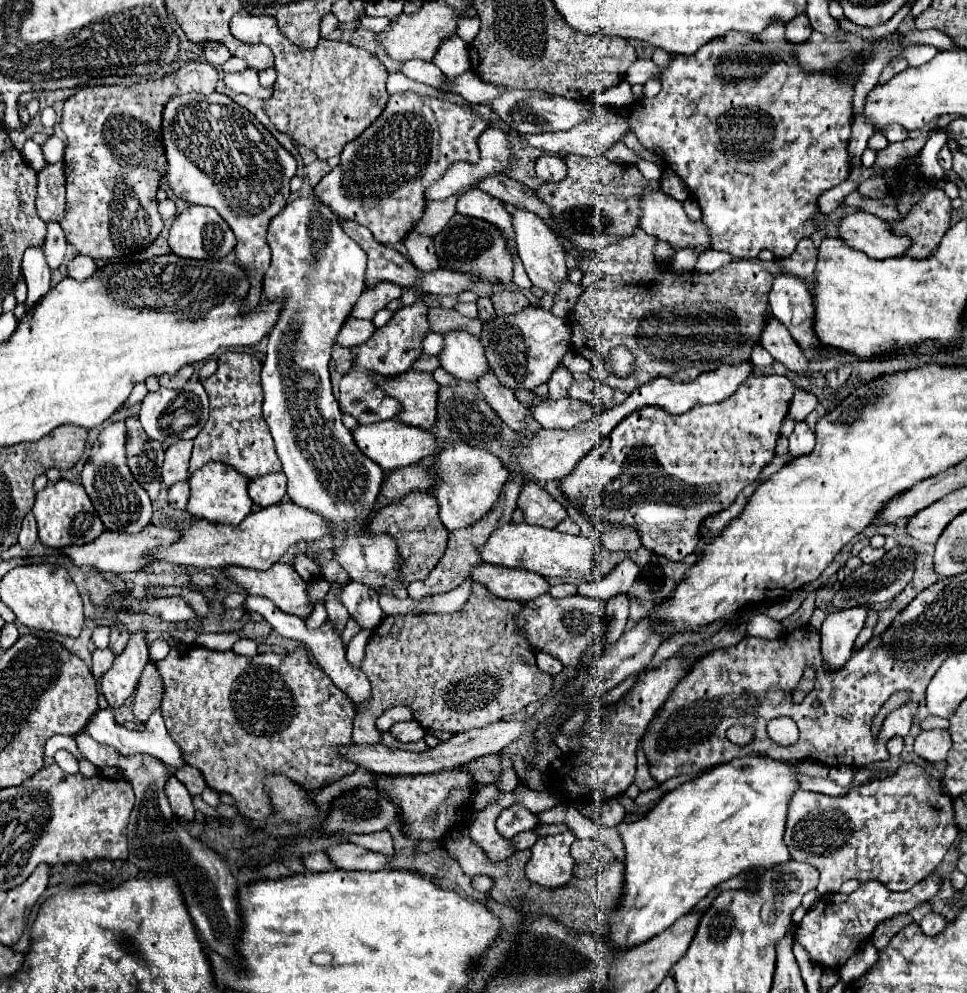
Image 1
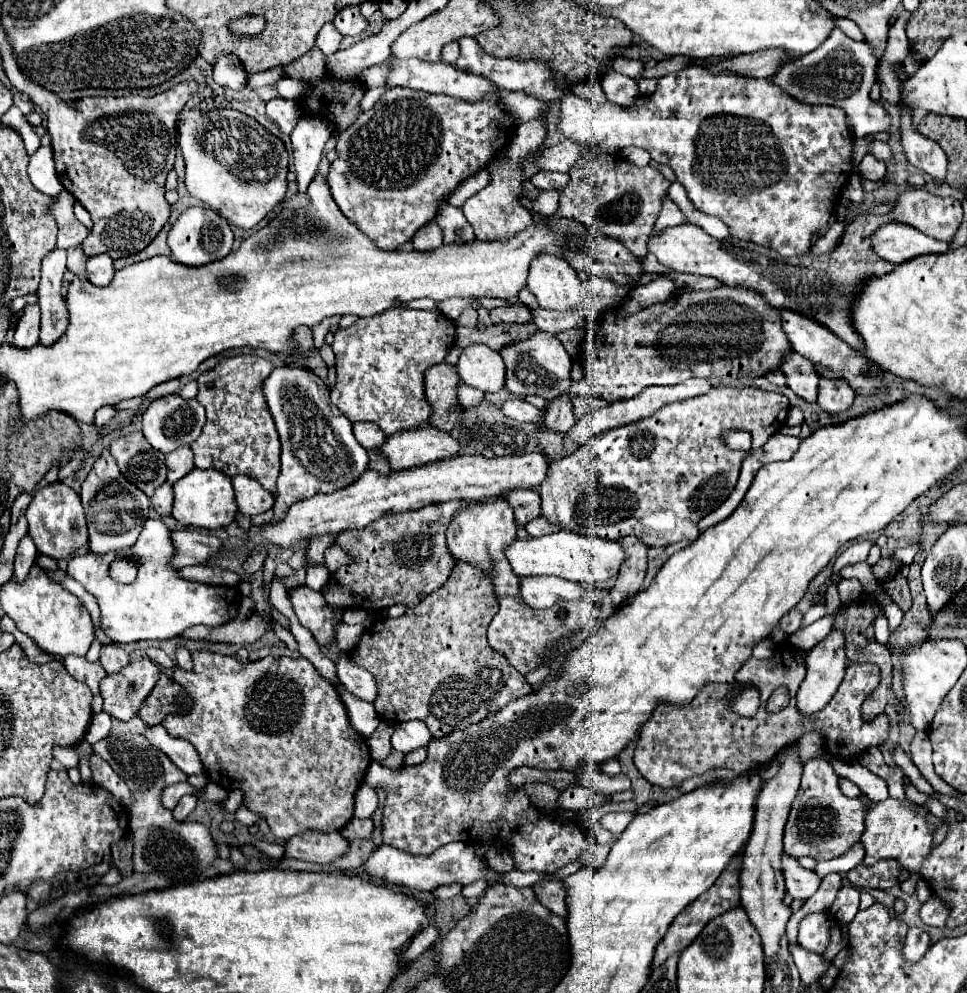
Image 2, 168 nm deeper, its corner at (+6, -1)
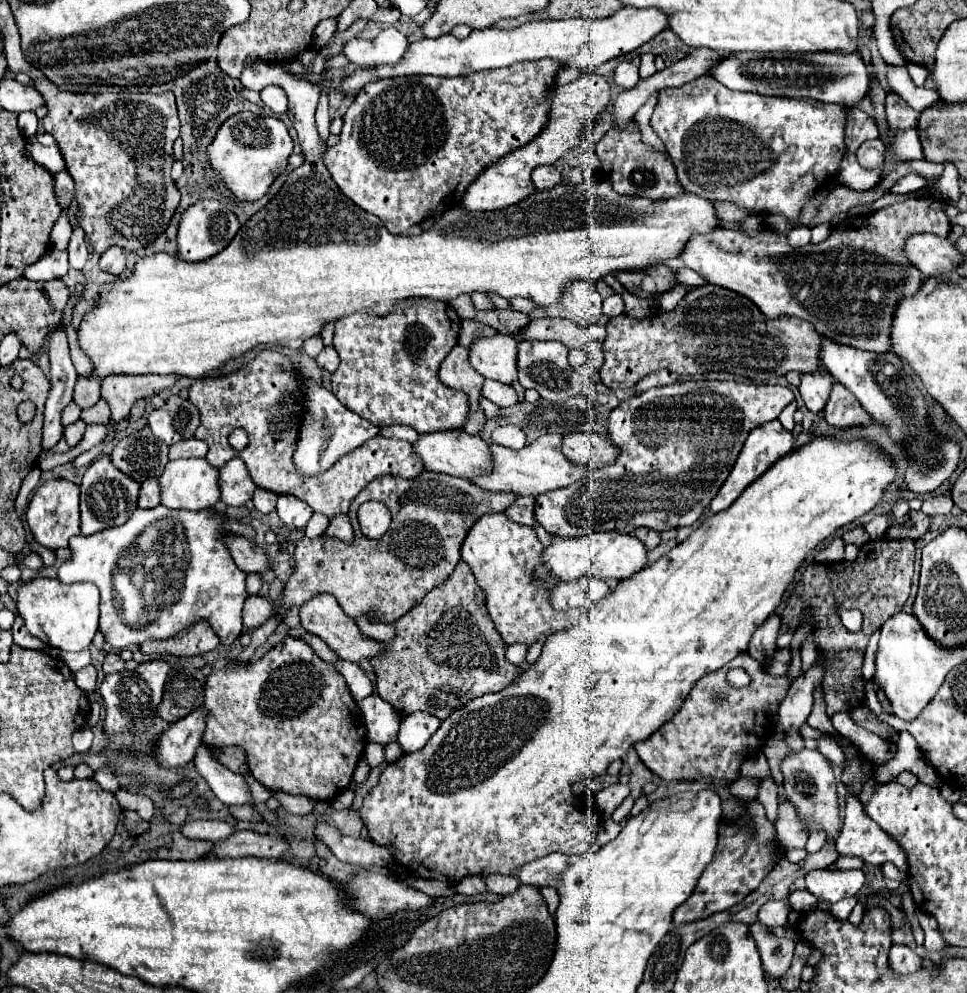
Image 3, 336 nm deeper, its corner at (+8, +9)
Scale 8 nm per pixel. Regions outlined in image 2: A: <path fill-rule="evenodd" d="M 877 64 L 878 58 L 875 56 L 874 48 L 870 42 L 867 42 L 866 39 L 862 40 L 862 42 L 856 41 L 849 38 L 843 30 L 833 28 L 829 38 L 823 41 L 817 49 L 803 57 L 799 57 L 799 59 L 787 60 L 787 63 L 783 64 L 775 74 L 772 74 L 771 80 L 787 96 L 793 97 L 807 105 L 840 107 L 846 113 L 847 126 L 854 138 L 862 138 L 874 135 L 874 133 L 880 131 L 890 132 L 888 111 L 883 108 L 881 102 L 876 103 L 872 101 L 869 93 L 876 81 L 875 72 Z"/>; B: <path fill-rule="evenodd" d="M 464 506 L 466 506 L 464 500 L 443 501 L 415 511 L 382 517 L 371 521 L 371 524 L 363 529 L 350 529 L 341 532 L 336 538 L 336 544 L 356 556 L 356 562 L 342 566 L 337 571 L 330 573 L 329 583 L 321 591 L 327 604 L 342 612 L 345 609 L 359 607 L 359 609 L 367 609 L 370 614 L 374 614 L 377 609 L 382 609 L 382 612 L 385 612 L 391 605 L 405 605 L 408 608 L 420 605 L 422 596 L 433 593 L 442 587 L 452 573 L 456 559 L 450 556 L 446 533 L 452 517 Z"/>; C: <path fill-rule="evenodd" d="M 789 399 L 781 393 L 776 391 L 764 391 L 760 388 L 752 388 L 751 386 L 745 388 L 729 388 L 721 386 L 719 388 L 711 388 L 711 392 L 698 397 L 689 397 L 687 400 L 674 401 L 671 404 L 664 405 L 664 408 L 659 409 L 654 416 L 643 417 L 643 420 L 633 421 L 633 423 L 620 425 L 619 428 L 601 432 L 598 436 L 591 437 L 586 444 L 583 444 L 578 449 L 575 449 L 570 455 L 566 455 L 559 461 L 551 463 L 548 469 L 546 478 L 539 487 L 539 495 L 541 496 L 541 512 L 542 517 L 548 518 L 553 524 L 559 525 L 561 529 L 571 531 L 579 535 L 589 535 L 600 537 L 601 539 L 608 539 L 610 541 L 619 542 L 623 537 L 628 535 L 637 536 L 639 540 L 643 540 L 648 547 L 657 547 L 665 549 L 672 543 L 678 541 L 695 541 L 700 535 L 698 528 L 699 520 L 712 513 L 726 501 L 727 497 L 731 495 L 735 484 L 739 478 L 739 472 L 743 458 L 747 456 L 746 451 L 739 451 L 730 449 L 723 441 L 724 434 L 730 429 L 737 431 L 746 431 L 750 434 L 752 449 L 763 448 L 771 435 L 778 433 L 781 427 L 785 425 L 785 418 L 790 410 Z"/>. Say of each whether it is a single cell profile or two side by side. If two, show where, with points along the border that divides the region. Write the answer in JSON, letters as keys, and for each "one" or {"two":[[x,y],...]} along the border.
{"A":"one","B":"one","C":"one"}

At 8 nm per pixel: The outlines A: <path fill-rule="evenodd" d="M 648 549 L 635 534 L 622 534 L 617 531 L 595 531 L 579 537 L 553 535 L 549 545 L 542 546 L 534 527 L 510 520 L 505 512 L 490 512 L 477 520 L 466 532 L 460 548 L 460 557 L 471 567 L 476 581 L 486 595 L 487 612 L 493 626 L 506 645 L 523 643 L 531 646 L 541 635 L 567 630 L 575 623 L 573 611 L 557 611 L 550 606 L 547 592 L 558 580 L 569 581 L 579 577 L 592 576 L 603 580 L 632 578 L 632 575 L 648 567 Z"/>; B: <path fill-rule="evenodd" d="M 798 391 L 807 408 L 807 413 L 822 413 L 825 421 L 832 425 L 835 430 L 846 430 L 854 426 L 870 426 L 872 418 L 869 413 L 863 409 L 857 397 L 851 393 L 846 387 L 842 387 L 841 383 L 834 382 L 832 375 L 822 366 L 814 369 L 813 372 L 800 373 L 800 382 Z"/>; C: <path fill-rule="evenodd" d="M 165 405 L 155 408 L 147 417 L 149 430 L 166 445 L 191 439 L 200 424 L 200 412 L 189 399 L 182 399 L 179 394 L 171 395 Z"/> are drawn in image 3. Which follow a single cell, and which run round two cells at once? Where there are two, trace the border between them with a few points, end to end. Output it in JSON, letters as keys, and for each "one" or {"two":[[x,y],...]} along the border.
{"A":{"two":[[542,546],[540,554],[541,564],[558,579]]},"B":{"two":[[833,381],[828,397],[821,412]]},"C":"one"}

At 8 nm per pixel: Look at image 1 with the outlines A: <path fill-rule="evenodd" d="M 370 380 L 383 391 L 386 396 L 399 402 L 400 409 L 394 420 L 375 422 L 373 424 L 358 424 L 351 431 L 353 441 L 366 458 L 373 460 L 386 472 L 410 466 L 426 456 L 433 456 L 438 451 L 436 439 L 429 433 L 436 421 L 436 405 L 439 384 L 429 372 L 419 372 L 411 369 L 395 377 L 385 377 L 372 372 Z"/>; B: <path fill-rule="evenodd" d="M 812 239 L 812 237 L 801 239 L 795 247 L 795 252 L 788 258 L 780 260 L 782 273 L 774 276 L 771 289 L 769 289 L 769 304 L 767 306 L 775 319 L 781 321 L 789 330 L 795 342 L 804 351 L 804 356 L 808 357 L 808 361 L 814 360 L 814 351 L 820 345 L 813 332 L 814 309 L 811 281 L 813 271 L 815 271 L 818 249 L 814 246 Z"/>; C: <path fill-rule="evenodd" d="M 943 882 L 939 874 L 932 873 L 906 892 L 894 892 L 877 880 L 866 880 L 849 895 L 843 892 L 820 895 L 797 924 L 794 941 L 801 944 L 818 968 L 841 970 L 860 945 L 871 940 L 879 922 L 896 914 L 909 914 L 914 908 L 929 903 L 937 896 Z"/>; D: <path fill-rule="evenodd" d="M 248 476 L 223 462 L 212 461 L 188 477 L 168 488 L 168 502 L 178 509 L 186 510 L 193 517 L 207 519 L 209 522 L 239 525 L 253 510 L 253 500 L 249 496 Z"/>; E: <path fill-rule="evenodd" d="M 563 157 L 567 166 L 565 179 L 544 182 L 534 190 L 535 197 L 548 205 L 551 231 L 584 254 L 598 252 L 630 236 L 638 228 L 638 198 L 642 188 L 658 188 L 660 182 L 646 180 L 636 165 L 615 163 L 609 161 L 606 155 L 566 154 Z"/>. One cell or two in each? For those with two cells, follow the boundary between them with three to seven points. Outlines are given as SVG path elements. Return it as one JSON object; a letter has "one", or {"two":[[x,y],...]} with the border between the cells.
{"A":{"two":[[395,419],[412,425],[428,431]]},"B":{"two":[[782,273],[786,272],[796,275],[810,284]]},"C":"one","D":{"two":[[188,480],[189,497],[186,509]]},"E":"one"}

